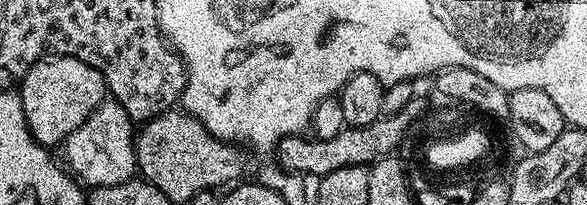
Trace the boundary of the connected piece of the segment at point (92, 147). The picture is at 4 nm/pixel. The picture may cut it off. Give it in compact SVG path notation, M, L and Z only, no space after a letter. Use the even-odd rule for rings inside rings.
M104 99L81 127L73 131L63 140L61 152L66 168L84 186L101 188L113 187L134 178L137 173L135 164L136 126L125 107L118 105L114 99ZM87 184L87 185L86 185Z

